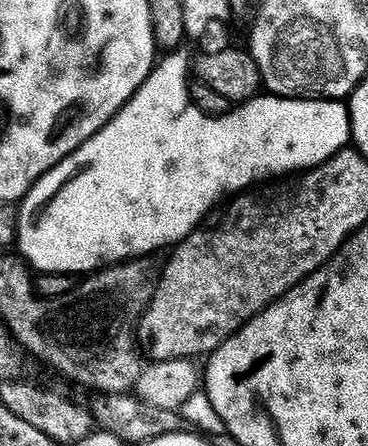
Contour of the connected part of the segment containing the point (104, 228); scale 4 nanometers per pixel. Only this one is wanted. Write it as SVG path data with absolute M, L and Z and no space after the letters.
M170 52L154 68L153 74L141 84L141 90L116 115L108 118L104 122L106 125L90 141L89 138L82 140L75 152L58 161L56 167L50 169L48 173L44 173L33 185L32 189L25 194L19 205L21 218L17 221L17 245L21 248L19 250L20 256L38 274L80 275L79 273L85 273L83 275L93 275L106 267L112 267L134 259L145 259L153 255L149 253L157 253L160 249L166 248L165 250L168 250L170 247L176 247L186 237L190 237L193 230L204 222L201 220L216 207L217 201L223 200L228 195L229 189L233 189L238 185L241 191L249 191L262 183L268 182L270 179L281 179L286 175L297 175L302 171L315 169L317 166L325 164L326 161L330 161L336 153L341 152L350 144L349 107L344 100L327 101L324 99L294 99L291 97L258 95L245 104L238 104L233 109L234 113L229 113L226 117L208 117L199 106L193 105L189 87L193 61L190 55L188 57L183 52Z

